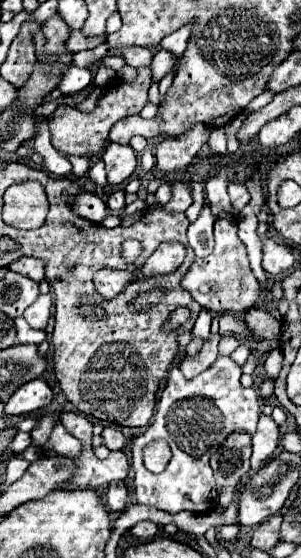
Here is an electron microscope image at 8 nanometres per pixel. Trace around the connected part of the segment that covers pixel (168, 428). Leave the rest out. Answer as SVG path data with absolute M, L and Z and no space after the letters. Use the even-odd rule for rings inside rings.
M217 356L211 368L191 380L185 380L179 370L179 362L173 364L165 392L161 394L157 406L155 420L143 436L133 440L131 448L131 460L135 468L135 496L139 504L155 506L169 514L177 514L181 510L201 514L217 508L217 490L211 478L209 458L233 430L255 434L257 420L261 416L259 396L253 388L241 386L241 374L241 366L231 356ZM151 440L165 440L173 450L173 458L161 474L147 472L141 460L141 452Z

